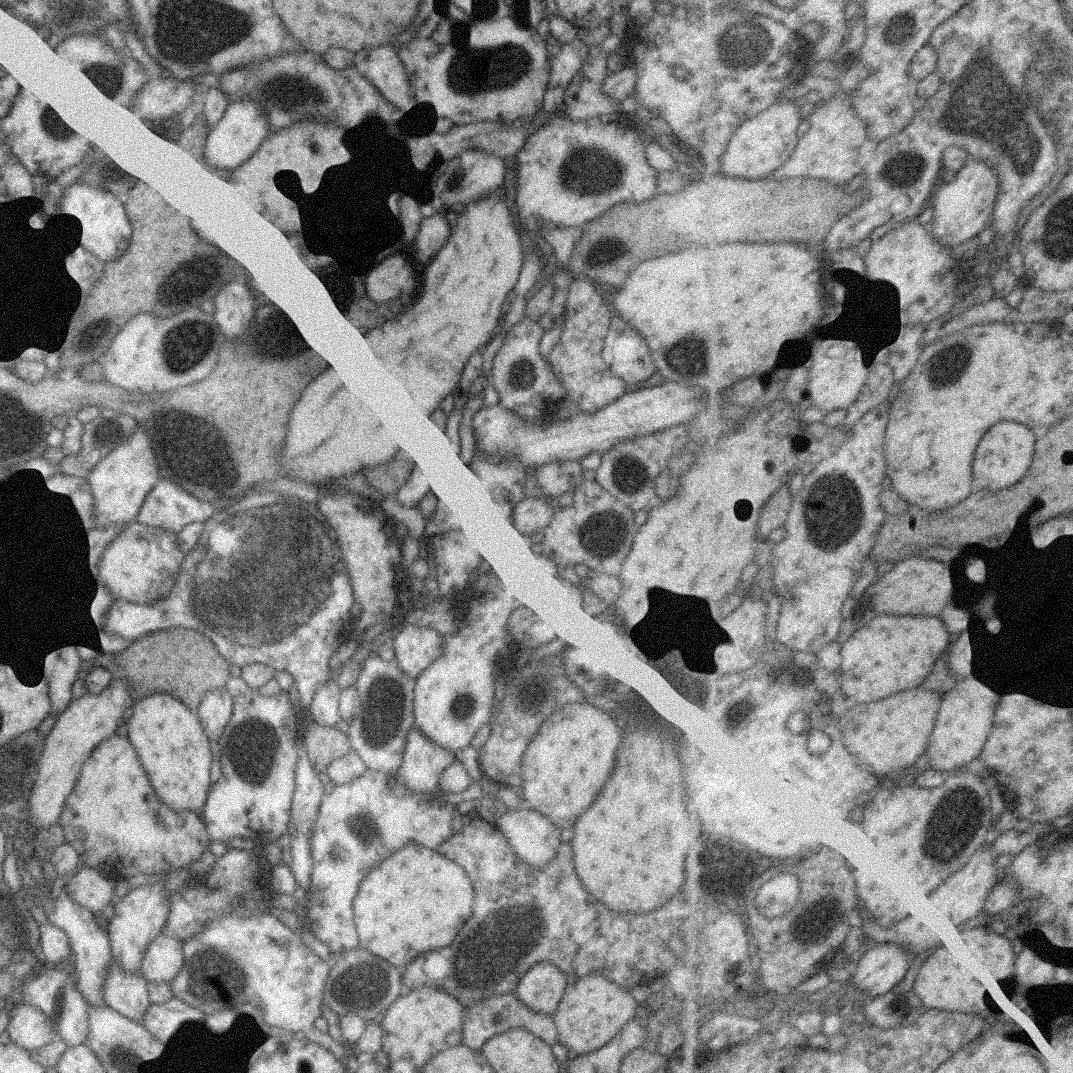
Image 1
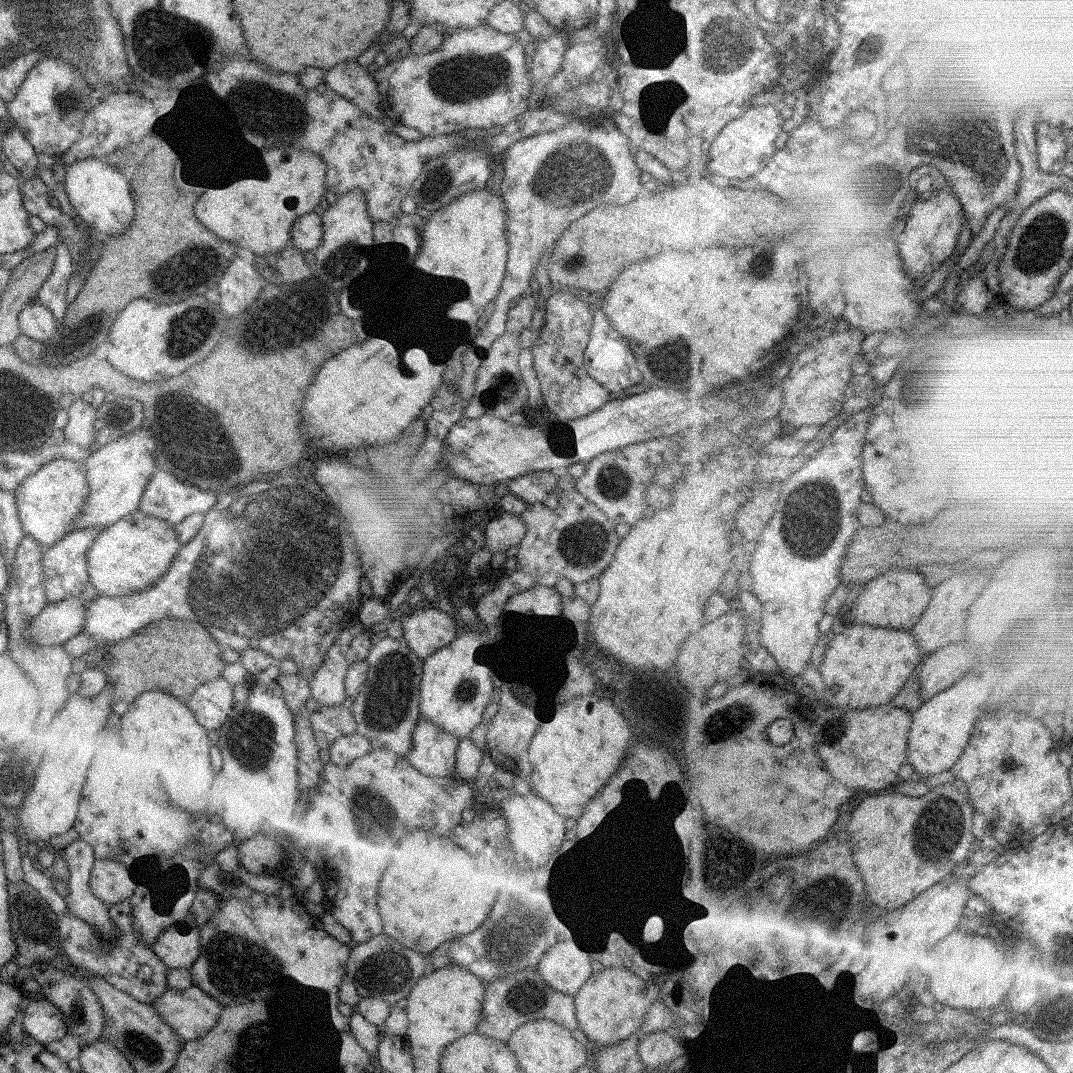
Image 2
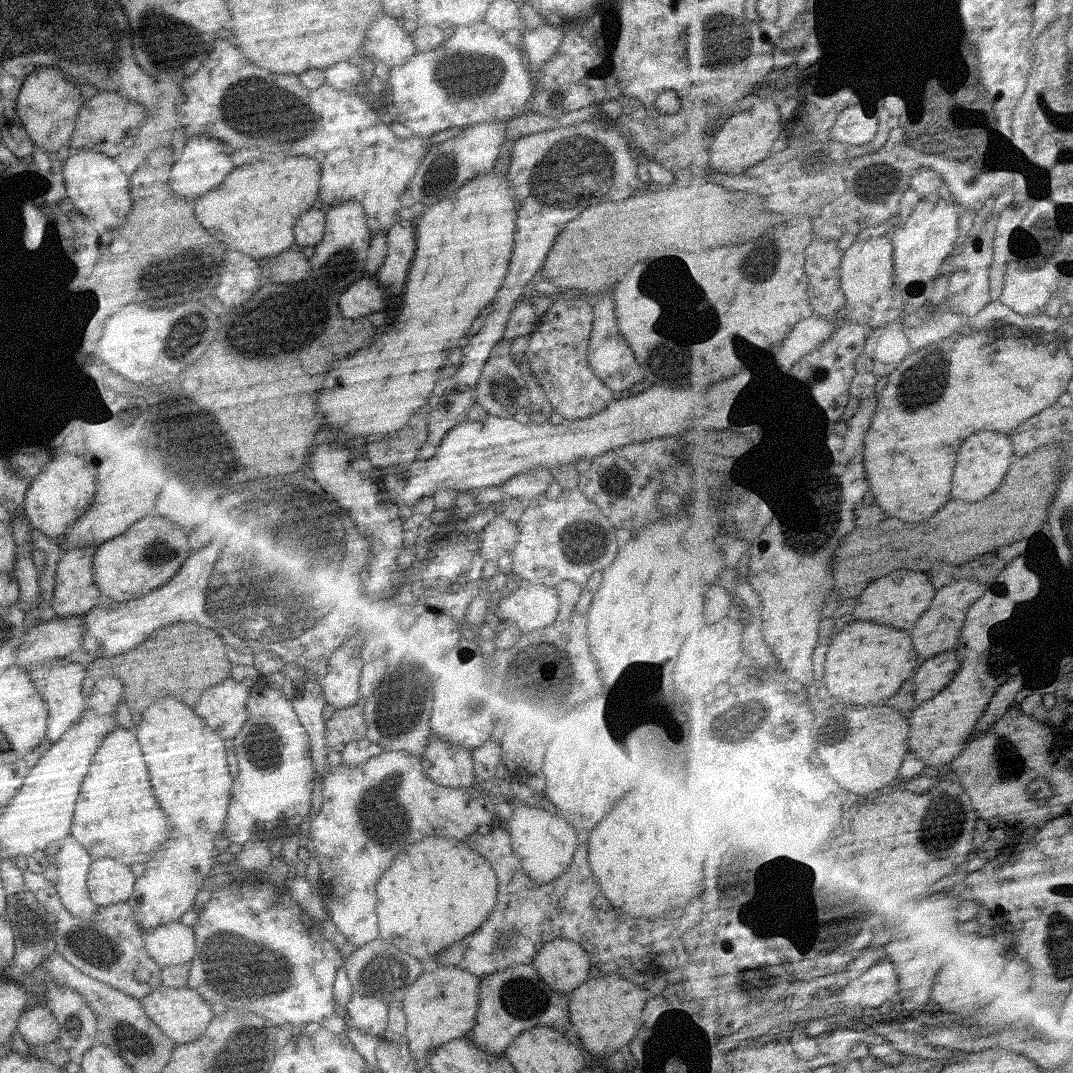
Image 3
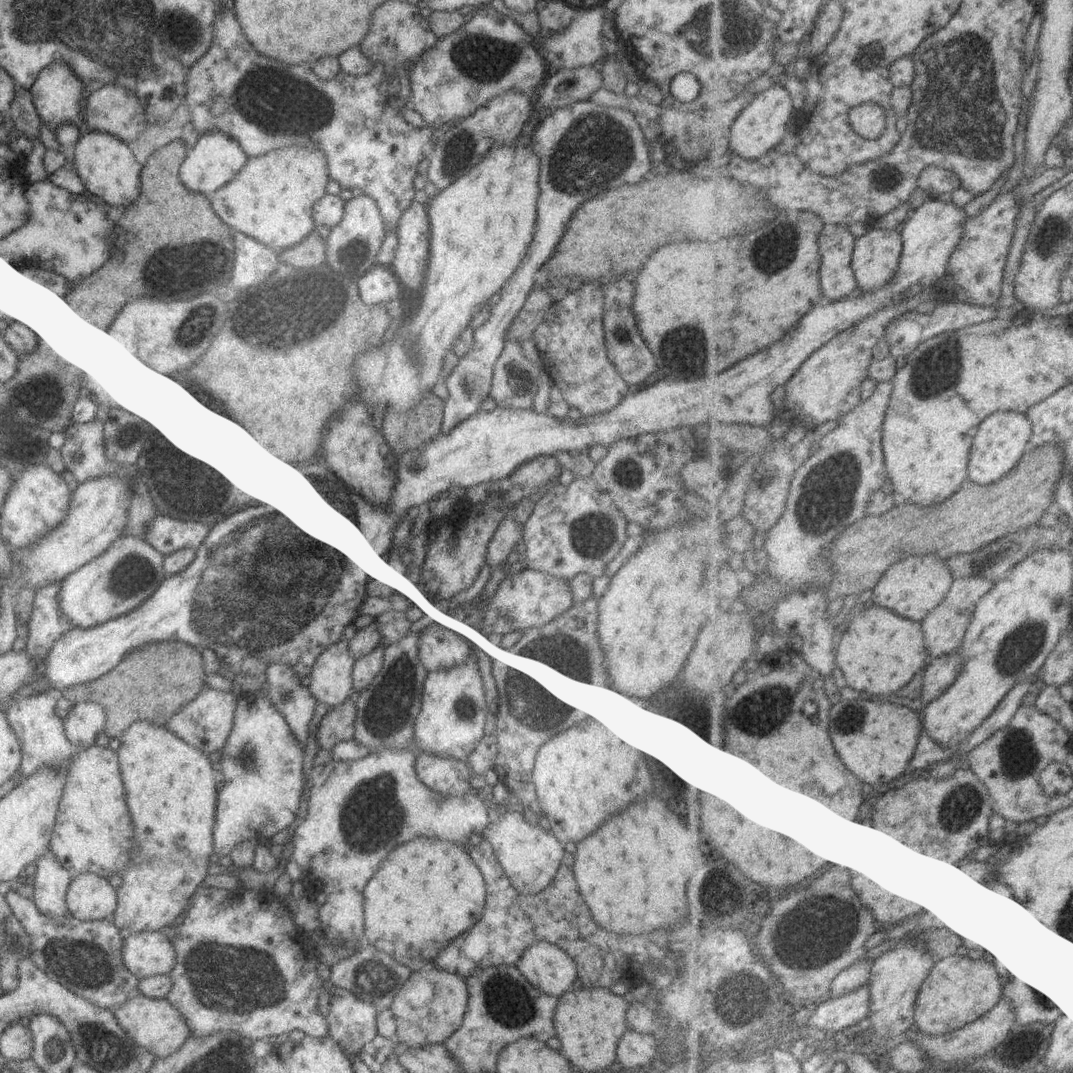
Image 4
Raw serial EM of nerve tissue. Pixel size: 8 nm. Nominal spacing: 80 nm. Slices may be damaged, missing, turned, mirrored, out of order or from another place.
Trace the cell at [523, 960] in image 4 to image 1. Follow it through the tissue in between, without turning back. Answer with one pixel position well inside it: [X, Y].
[539, 989]

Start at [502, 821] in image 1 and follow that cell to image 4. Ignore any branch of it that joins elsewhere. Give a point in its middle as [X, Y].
[530, 856]

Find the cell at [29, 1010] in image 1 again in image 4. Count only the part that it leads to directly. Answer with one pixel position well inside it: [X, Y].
[15, 1042]

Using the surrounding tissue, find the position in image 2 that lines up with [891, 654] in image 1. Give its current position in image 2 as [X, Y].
[869, 666]

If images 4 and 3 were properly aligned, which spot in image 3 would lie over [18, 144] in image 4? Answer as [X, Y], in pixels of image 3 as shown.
[2, 156]

